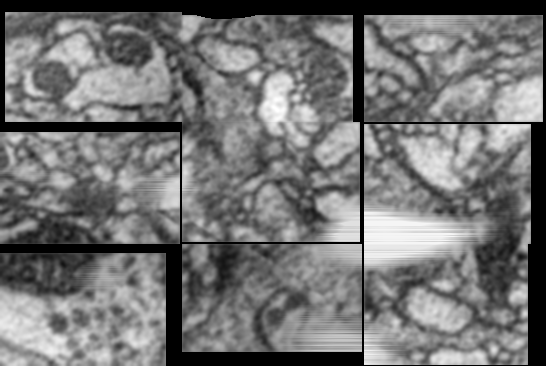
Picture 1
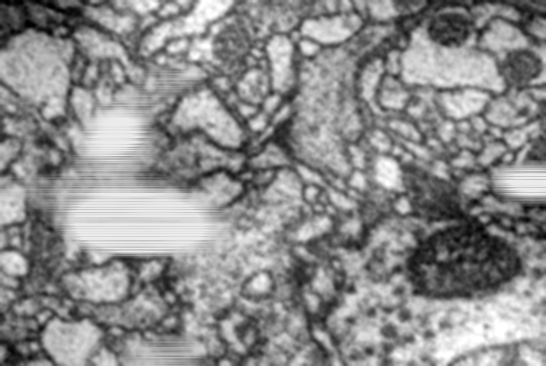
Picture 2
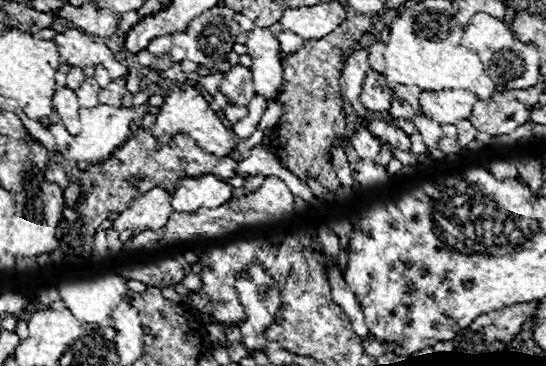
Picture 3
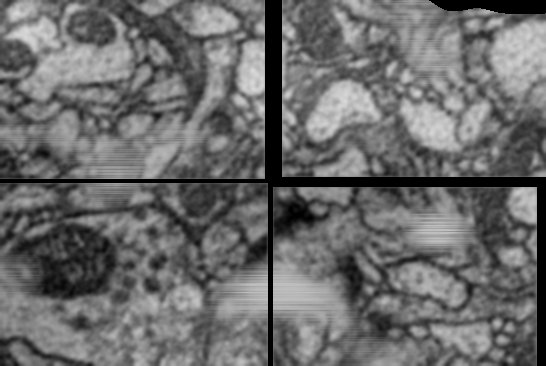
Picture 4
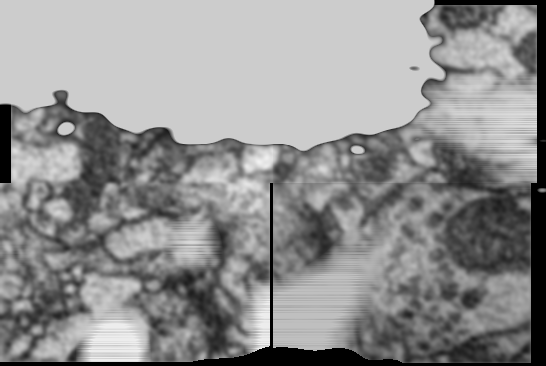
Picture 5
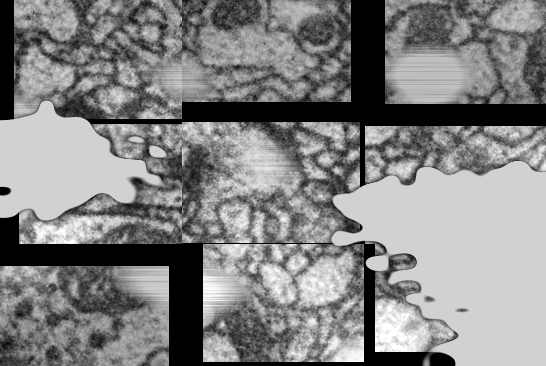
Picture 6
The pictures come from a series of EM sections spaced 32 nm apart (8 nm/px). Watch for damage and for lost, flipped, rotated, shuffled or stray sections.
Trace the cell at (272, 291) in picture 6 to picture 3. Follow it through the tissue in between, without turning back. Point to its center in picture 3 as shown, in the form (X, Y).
(66, 102)

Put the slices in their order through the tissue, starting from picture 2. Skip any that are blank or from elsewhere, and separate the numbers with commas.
2, 3, 1, 5, 4, 6

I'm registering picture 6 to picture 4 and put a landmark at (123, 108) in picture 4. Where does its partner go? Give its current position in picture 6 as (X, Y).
(212, 94)

